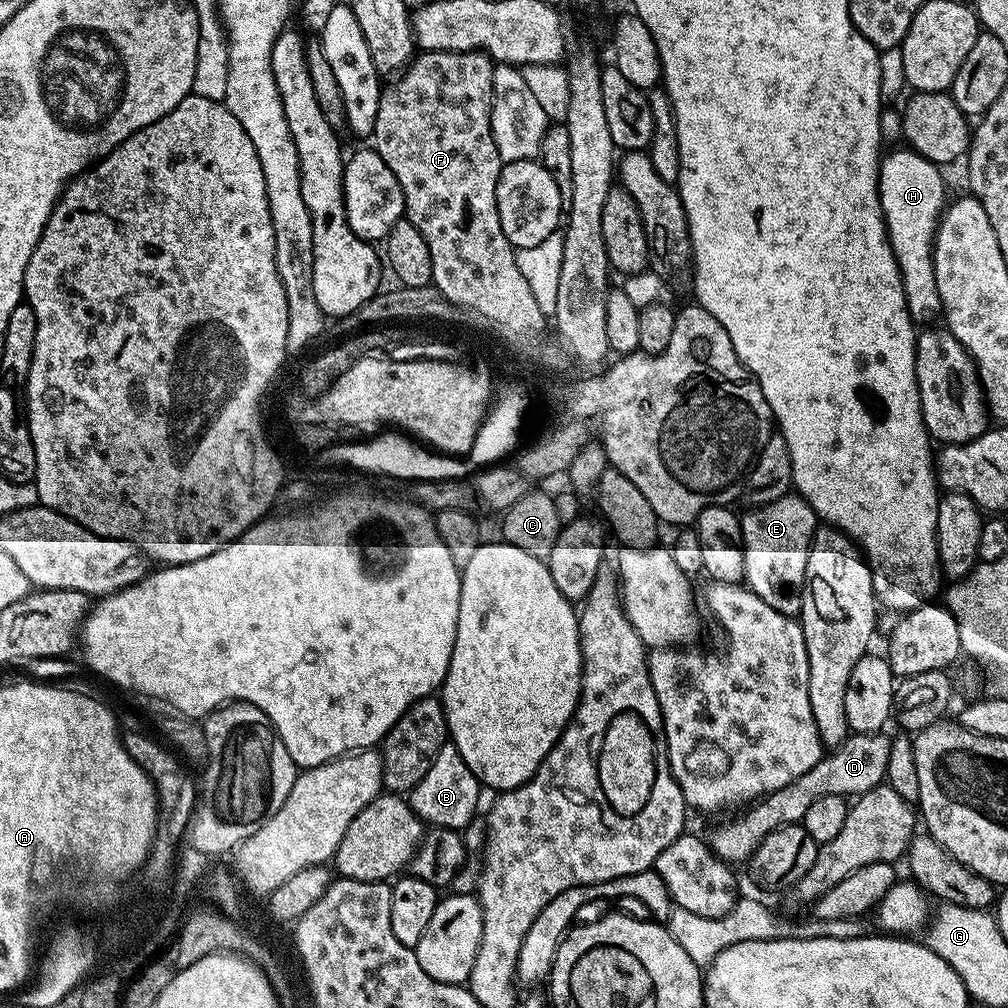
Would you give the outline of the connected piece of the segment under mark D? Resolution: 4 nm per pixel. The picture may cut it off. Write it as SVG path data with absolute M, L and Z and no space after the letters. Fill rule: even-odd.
M887 731L852 732L841 744L835 745L820 759L818 766L813 766L802 774L802 778L794 778L782 790L774 790L751 805L737 820L716 828L710 835L710 847L719 860L733 866L743 865L752 859L754 850L762 842L766 834L778 830L787 824L798 824L803 821L806 810L818 798L826 798L826 794L834 794L845 798L855 798L874 790L885 783L886 766L890 762L890 746L892 736Z

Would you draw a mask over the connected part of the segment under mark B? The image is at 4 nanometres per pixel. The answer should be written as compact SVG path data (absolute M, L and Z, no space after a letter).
M447 742L438 750L430 766L422 775L421 781L407 793L409 806L418 814L425 825L432 828L450 828L464 830L464 827L476 816L476 807L480 804L482 785L480 779L466 766L462 754Z

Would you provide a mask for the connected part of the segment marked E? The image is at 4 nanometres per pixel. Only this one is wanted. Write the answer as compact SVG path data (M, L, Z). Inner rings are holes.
M789 494L745 513L740 516L740 533L744 536L743 583L774 610L799 617L808 555L818 527L816 511L799 494Z

